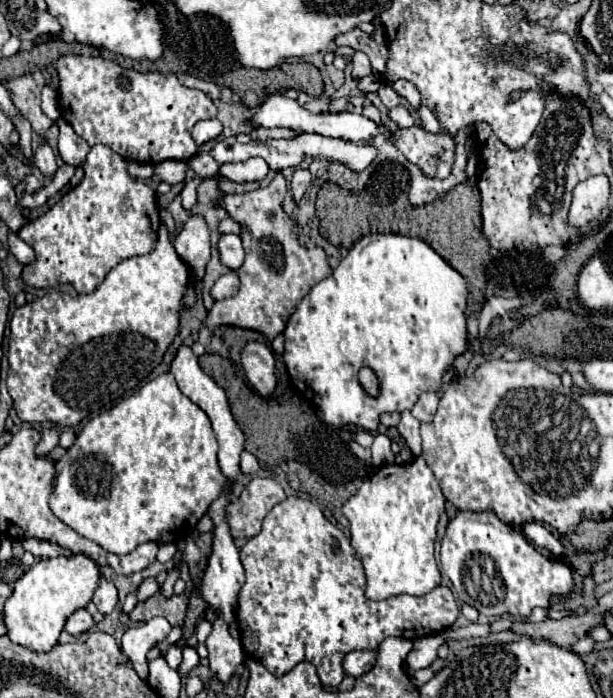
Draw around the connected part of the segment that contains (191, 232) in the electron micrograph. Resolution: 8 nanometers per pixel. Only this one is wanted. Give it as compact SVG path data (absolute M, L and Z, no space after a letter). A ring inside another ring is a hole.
M190 215L190 217L188 217L188 221L184 223L182 231L174 237L174 247L176 247L178 255L182 255L182 259L186 259L186 263L188 263L188 265L190 265L190 269L192 269L192 279L194 279L194 285L192 285L192 289L188 291L188 295L184 297L184 307L190 307L190 305L194 303L194 287L196 287L196 283L200 281L200 277L204 275L206 263L208 263L208 259L210 259L210 229L208 229L208 225L206 225L206 219L204 219L202 215Z

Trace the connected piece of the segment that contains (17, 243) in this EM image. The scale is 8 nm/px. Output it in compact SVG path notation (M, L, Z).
M10 233L8 237L8 249L12 251L12 255L22 263L22 265L30 265L36 261L34 249L30 245L26 245L22 239L18 239L16 233Z

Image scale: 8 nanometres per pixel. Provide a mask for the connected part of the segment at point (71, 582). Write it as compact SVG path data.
M84 553L36 561L24 573L24 577L14 583L14 593L6 601L4 623L8 627L8 637L18 645L30 647L32 651L50 651L58 643L68 617L90 603L94 591L100 585L100 579L102 575L98 563Z

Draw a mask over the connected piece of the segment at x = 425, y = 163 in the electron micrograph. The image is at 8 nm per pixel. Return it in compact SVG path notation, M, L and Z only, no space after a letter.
M408 127L392 135L392 139L406 159L416 163L426 175L436 179L446 179L450 175L456 155L456 135L446 129L430 133L424 127Z

